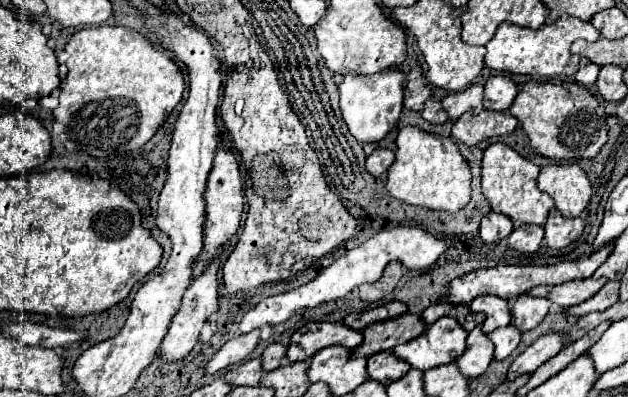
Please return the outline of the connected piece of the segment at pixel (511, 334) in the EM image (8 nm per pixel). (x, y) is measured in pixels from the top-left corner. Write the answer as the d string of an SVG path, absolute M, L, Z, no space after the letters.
M508 325L508 327L502 327L502 329L496 329L488 335L494 343L494 359L504 359L508 357L520 343L522 339L522 331L514 325Z

